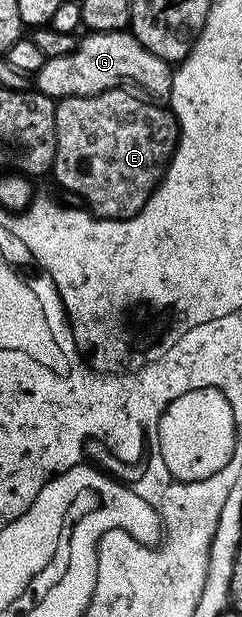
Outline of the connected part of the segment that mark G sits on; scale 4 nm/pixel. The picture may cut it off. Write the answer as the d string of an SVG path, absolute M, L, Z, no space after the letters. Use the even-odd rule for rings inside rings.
M119 29L105 33L89 32L84 36L79 38L76 49L68 54L45 60L41 69L34 74L34 85L39 92L59 99L98 95L102 91L121 87L135 87L141 94L151 95L156 99L171 98L173 66L158 59L158 55L146 51L146 47L138 43L131 31Z

